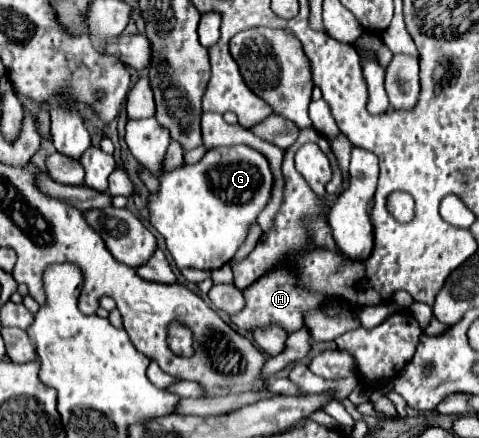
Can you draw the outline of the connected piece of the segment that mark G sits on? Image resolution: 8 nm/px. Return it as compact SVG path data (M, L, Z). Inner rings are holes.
M156 118L130 120L126 124L126 144L140 166L146 168L160 184L158 192L148 196L148 220L166 238L166 248L176 266L180 270L216 270L228 264L242 246L248 226L256 220L258 212L270 198L274 180L268 160L254 148L228 146L208 150L196 164L182 164L178 168L164 170L162 166L170 134L156 122Z

